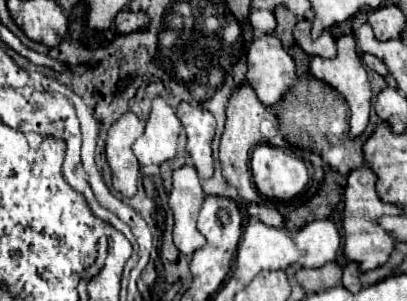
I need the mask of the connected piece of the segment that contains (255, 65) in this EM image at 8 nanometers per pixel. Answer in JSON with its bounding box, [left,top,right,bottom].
[247,35,297,107]

